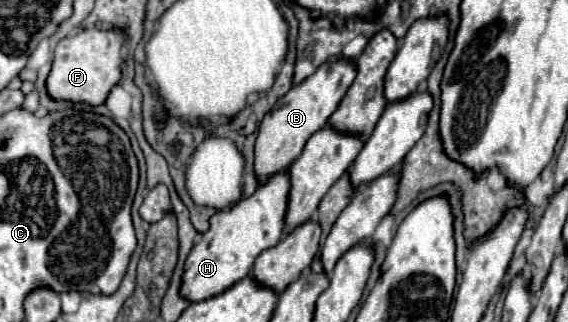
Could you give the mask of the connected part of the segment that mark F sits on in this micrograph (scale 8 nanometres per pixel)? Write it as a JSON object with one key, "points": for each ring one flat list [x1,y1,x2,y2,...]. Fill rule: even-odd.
{"points":[[88,28,78,32,76,36,68,36,58,42,54,64,48,76,48,92,56,100,72,100,72,102,86,102,98,106,106,100,112,86,118,84,122,76,122,56,120,50,126,44,126,32,122,28]]}

